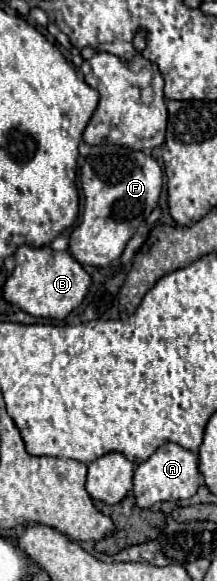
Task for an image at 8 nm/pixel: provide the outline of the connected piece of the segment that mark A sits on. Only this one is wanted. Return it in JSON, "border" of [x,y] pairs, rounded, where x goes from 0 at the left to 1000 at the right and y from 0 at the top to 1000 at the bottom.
{"border":[[[760,764],[677,795],[631,802],[613,819],[613,850],[641,874],[696,874],[724,864],[862,861],[899,854],[917,840],[917,826],[926,826],[926,812],[917,812],[908,781],[834,771],[825,764]]]}

